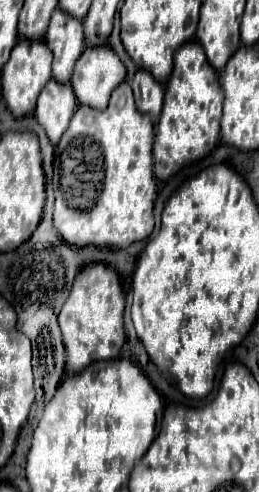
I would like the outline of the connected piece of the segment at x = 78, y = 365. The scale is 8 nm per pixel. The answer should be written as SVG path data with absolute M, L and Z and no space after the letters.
M102 264L86 266L82 274L78 274L78 278L74 280L70 298L66 300L58 316L66 346L66 366L70 372L78 374L92 362L116 360L120 356L120 350L126 340L122 314L124 314L124 294L118 274L114 274L112 268Z

